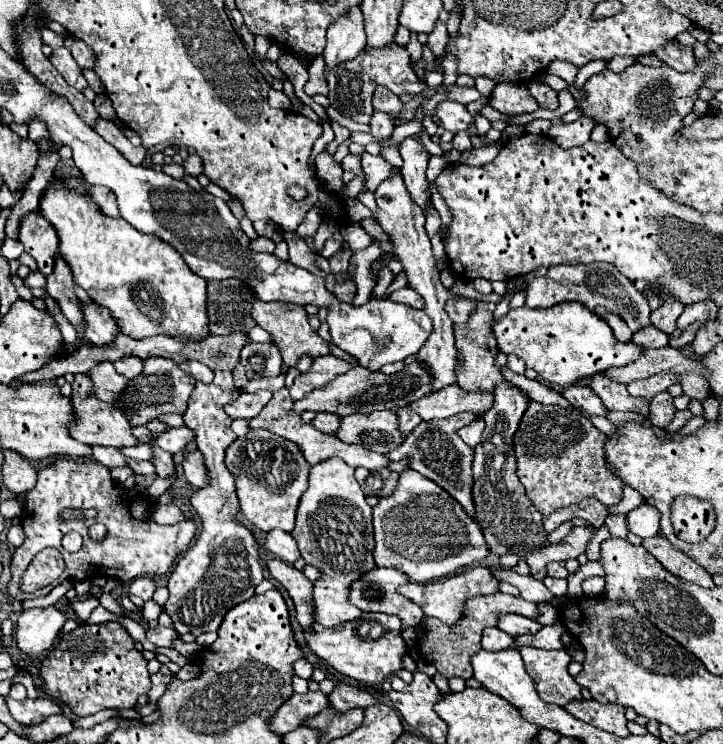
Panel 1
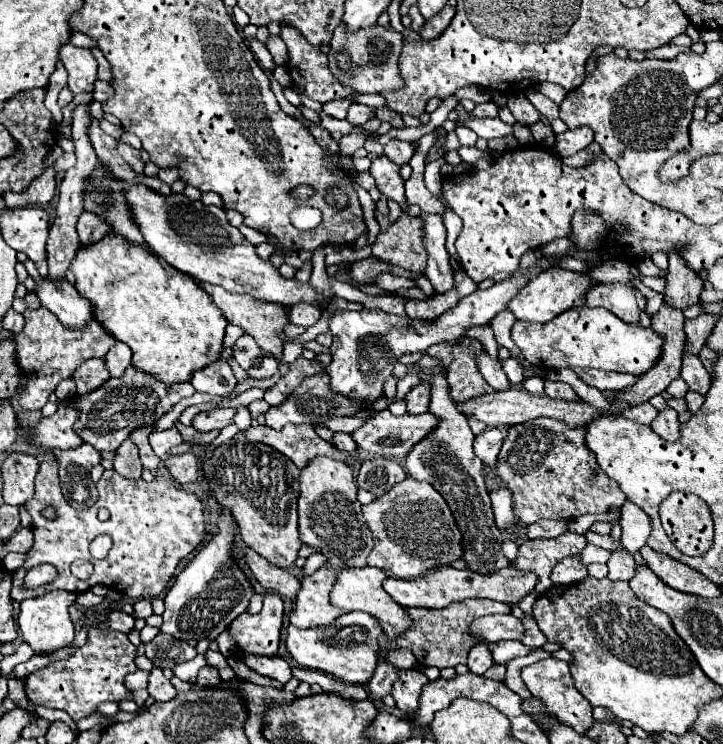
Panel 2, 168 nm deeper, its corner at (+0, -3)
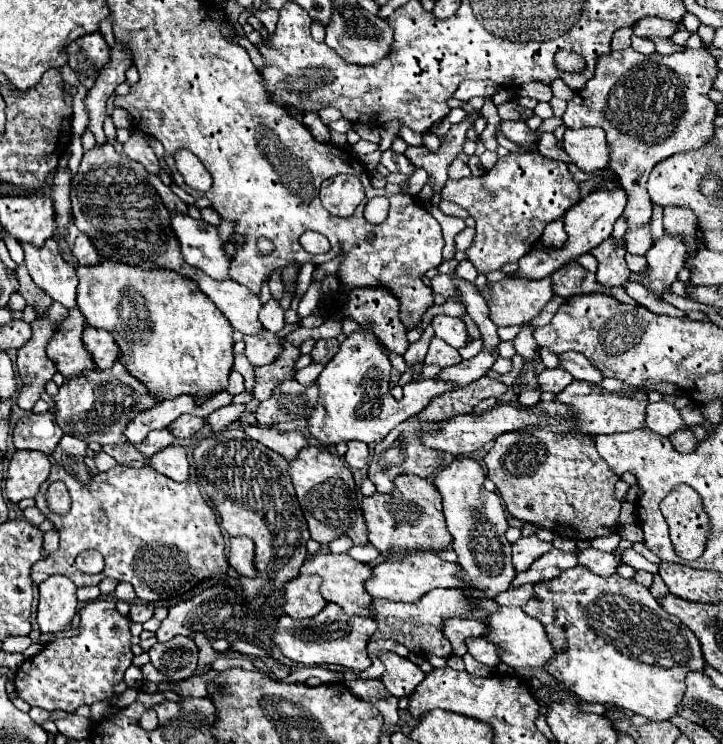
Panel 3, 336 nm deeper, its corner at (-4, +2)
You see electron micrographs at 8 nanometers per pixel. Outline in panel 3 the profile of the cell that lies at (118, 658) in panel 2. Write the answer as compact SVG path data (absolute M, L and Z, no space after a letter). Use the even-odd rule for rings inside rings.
M105 599L89 601L85 607L81 607L79 615L81 615L79 635L55 639L55 641L43 645L43 649L37 655L25 659L25 663L17 669L15 681L13 681L15 693L29 705L35 705L35 707L41 707L47 711L61 709L61 711L73 713L79 705L93 705L95 701L105 701L107 697L113 695L113 685L123 681L123 675L133 661L129 619L115 609L113 601L105 601Z

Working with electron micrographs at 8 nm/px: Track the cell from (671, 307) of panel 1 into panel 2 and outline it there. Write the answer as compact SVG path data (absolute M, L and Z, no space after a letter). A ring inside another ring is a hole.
M677 254L669 256L669 272L665 276L667 286L663 292L663 300L677 310L685 310L699 302L703 292L703 280L681 262Z

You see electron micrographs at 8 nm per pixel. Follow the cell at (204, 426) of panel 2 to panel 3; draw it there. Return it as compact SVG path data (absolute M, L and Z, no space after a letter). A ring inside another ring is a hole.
M181 415L179 419L175 419L175 421L167 427L167 431L173 433L173 437L177 437L177 439L187 439L187 437L195 435L201 427L203 427L203 419L201 419L201 417Z

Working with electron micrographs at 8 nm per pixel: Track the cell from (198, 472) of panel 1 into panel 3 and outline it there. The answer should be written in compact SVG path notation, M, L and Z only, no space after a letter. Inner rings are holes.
M171 445L171 447L161 449L161 453L147 459L147 465L173 481L187 481L189 479L187 451L181 445Z

